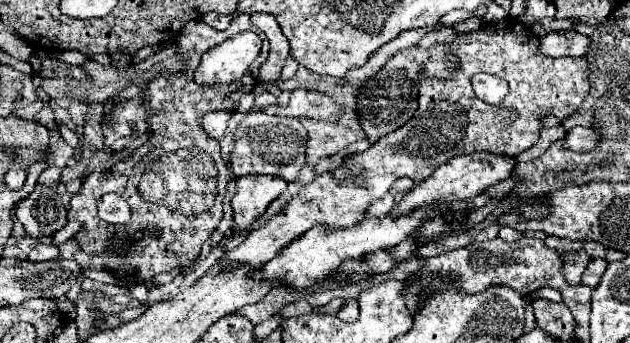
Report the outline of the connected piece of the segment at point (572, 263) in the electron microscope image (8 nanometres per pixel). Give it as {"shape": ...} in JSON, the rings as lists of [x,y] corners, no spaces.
{"shape":[[[584,249],[574,251],[574,253],[560,253],[562,257],[562,275],[566,277],[568,285],[580,285],[580,277],[590,263],[590,257],[586,255]]]}

